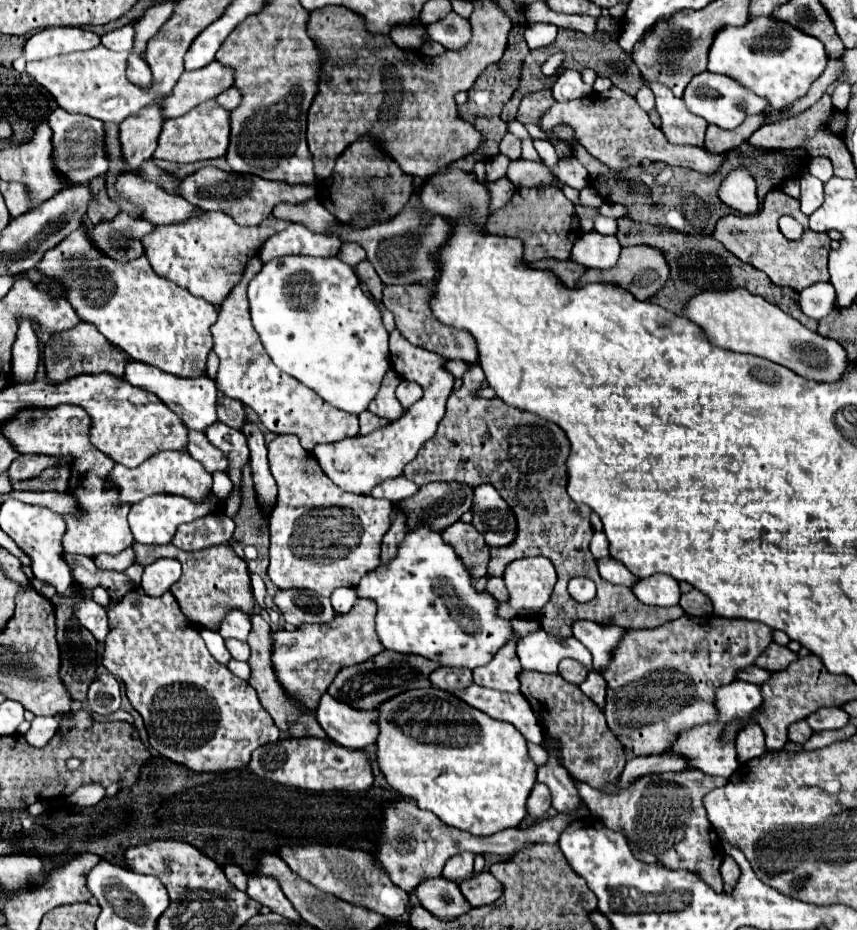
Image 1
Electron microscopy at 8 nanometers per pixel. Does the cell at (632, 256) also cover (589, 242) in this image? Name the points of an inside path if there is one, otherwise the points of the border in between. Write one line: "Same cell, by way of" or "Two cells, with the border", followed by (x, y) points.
Two cells, with the border (585, 270), (604, 270), (615, 267), (616, 263), (618, 262), (621, 250), (623, 248)

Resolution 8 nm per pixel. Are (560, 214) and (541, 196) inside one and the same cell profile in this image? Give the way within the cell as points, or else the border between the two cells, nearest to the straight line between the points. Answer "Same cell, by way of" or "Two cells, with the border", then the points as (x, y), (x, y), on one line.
Same cell, by way of (552, 205)

